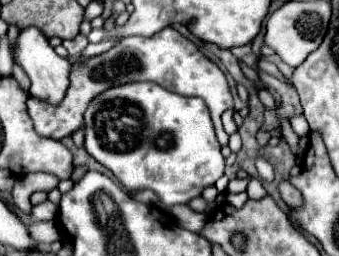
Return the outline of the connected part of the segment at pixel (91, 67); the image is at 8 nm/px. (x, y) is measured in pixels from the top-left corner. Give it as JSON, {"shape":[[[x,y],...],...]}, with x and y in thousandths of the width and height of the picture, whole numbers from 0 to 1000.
{"shape":[[[490,105],[448,145],[366,145],[342,184],[330,184],[301,215],[271,223],[254,254],[218,246],[206,293],[206,340],[177,410],[159,418],[106,387],[83,387],[83,441],[100,473],[100,504],[124,535],[153,535],[153,543],[183,543],[195,527],[212,527],[224,504],[248,488],[242,480],[248,426],[260,418],[260,395],[283,379],[283,363],[301,363],[330,332],[354,332],[378,316],[460,316],[466,332],[501,348],[507,363],[602,387],[608,418],[619,426],[619,457],[649,566],[673,566],[673,527],[649,480],[649,449],[684,426],[684,363],[673,316],[661,285],[619,230],[608,230],[566,160],[537,145],[507,105]]]}

